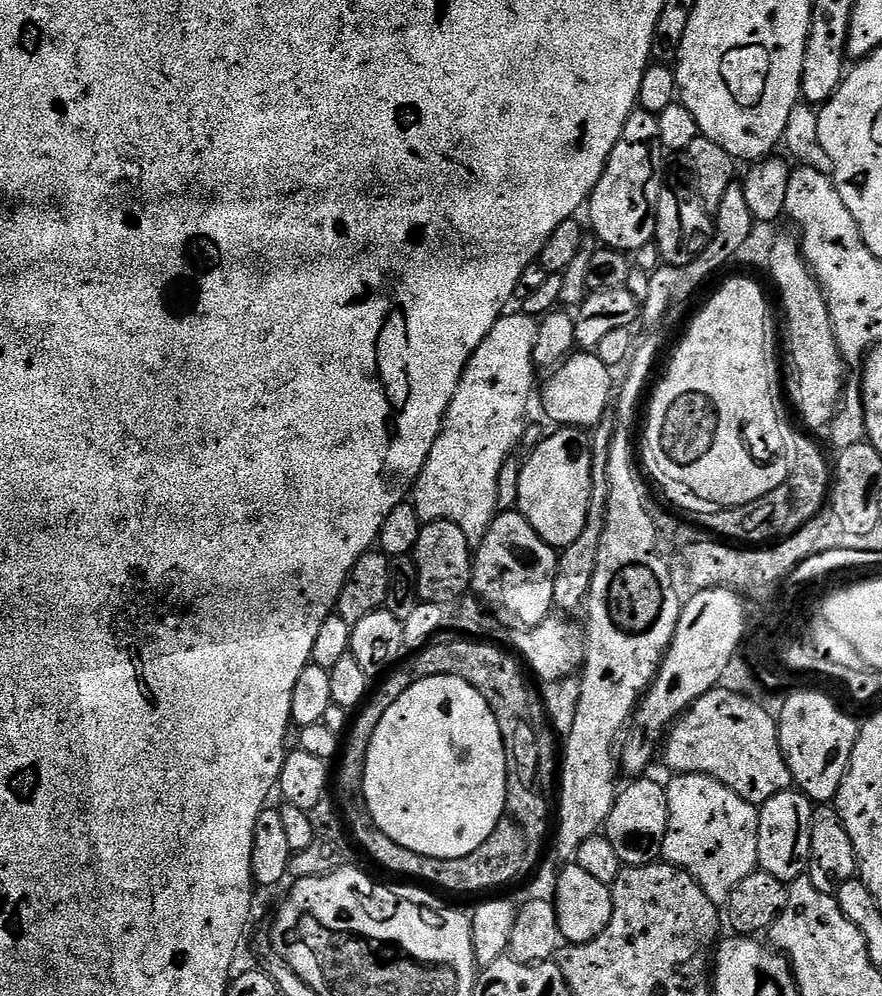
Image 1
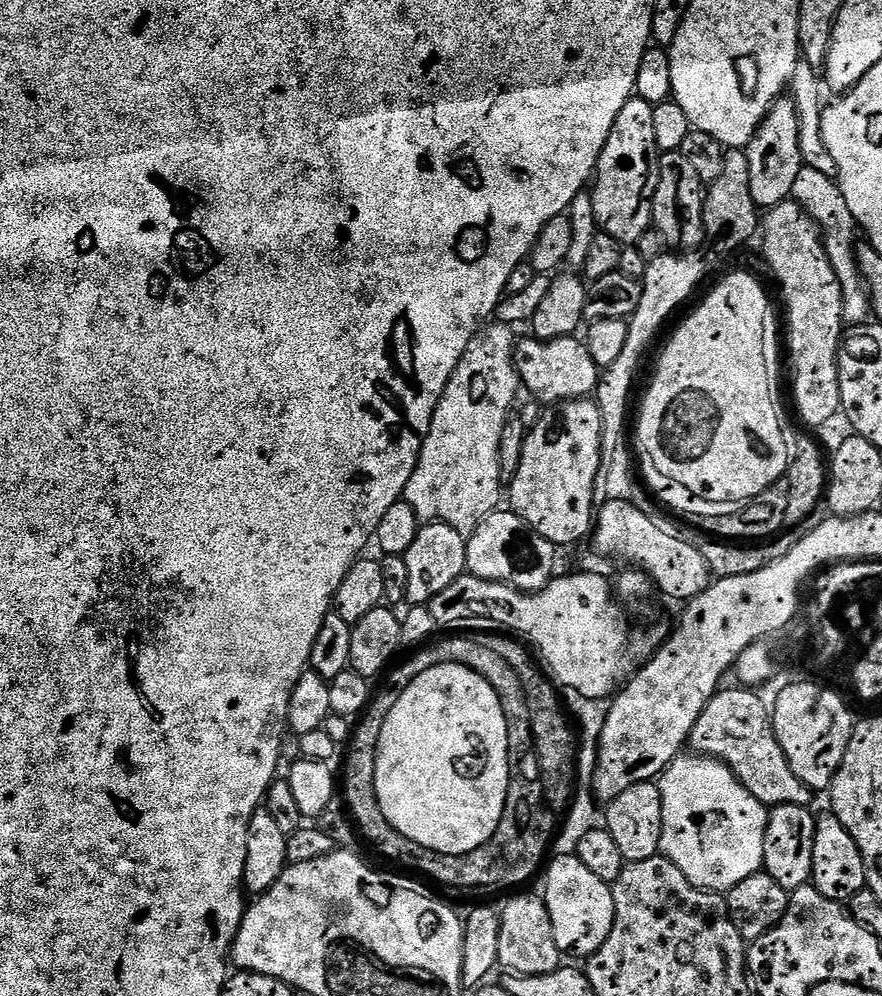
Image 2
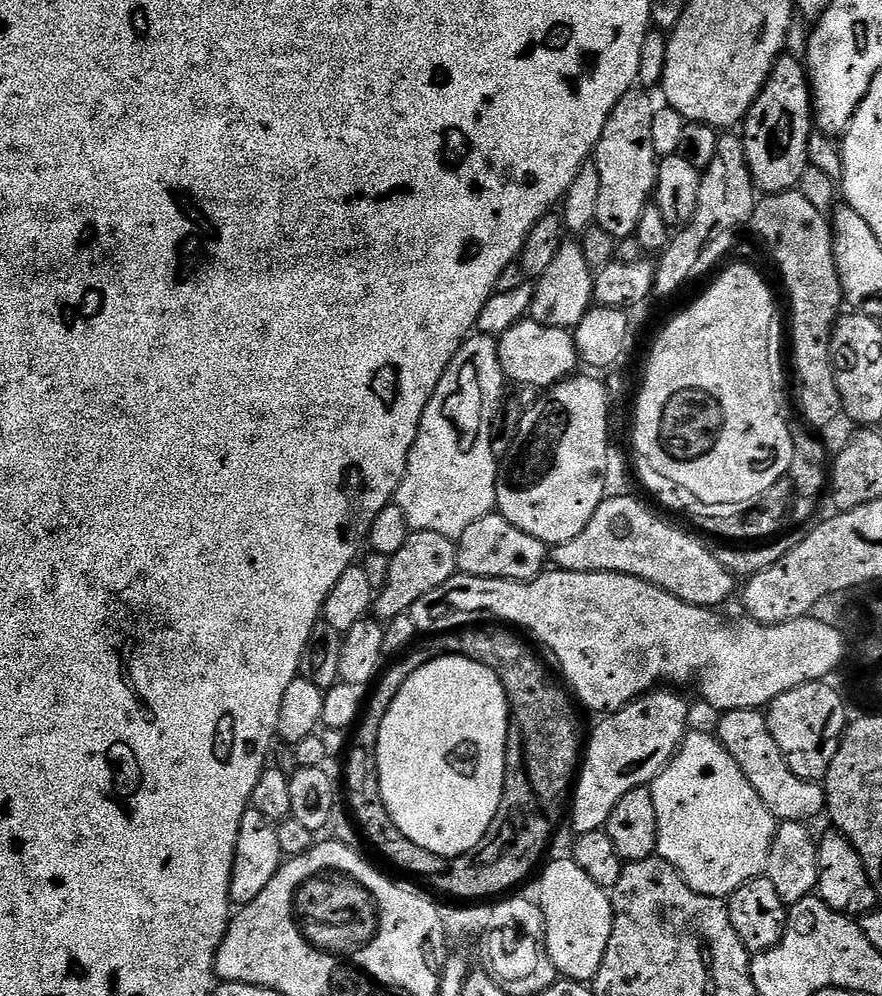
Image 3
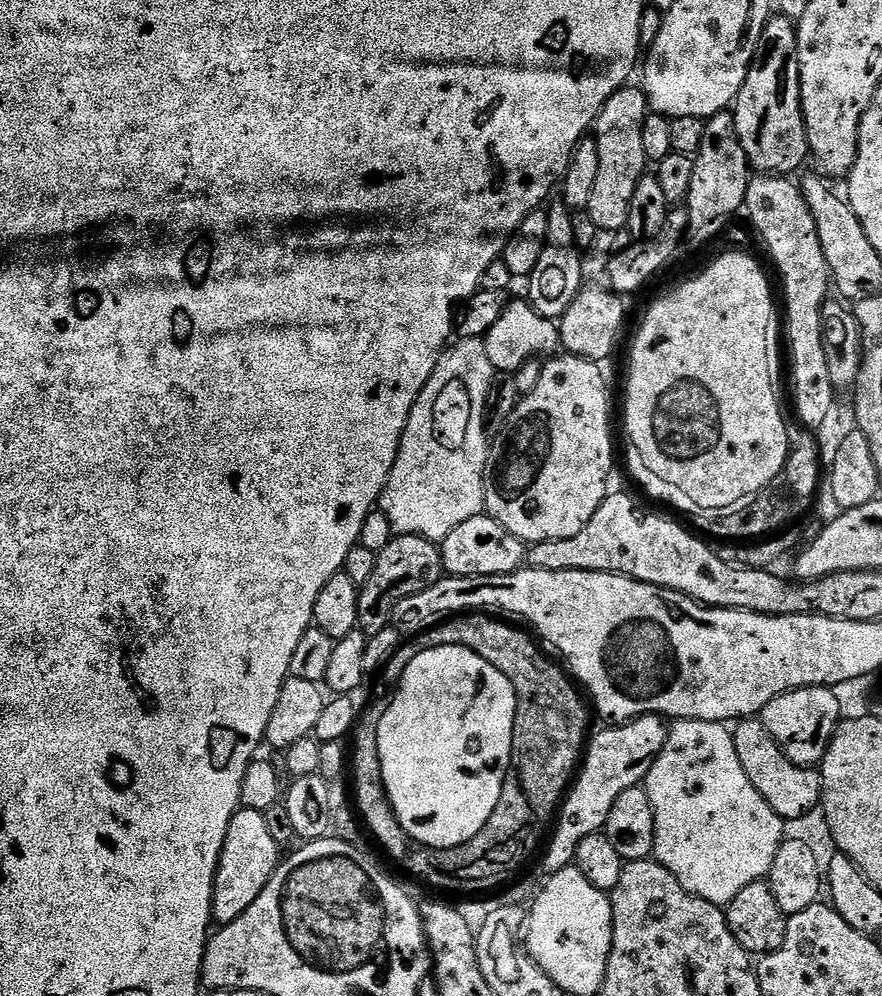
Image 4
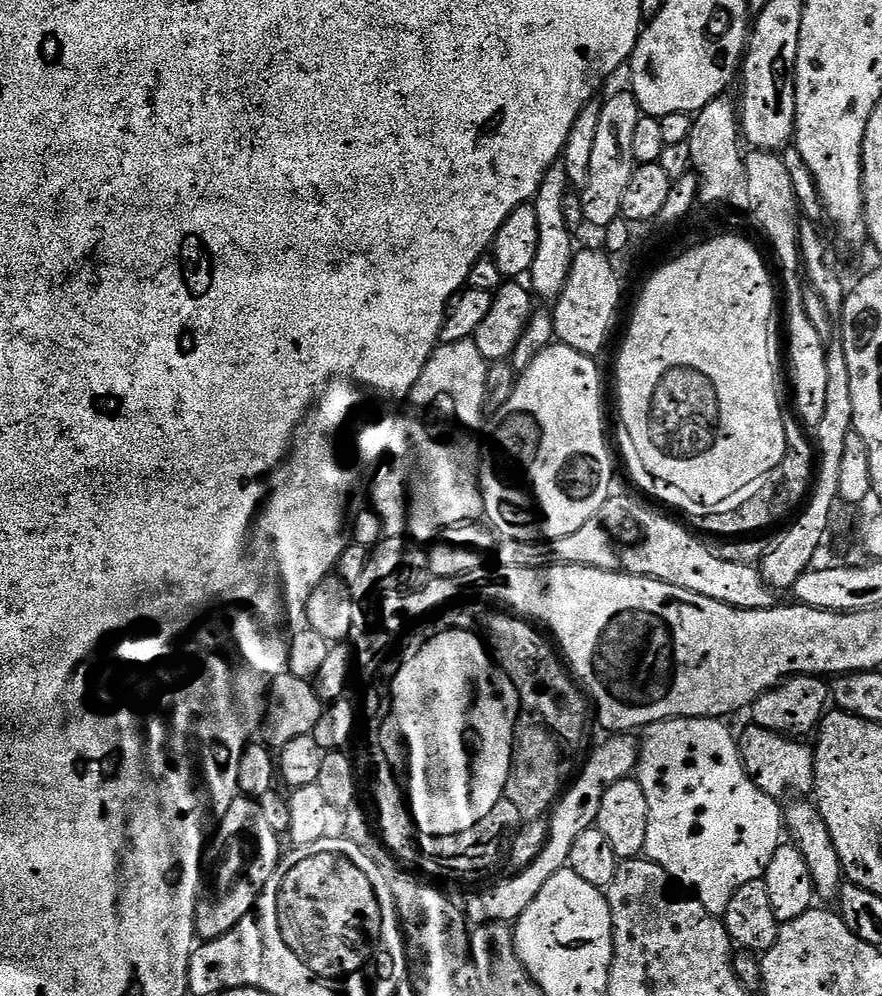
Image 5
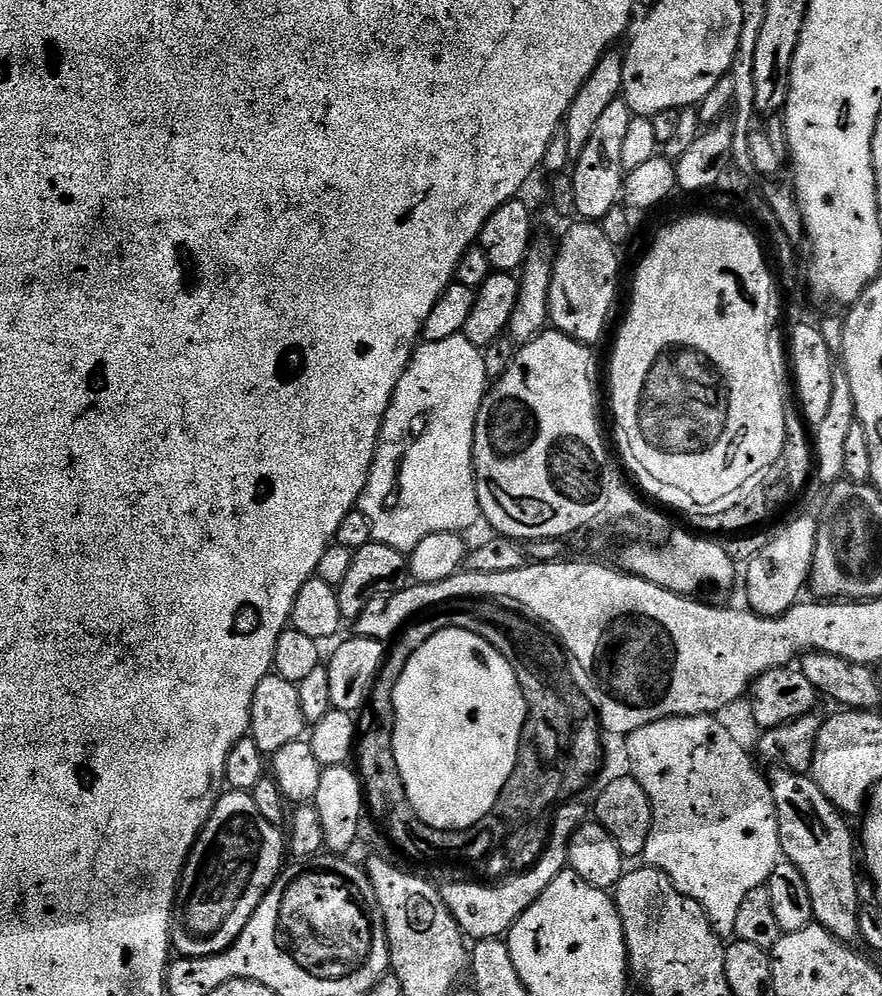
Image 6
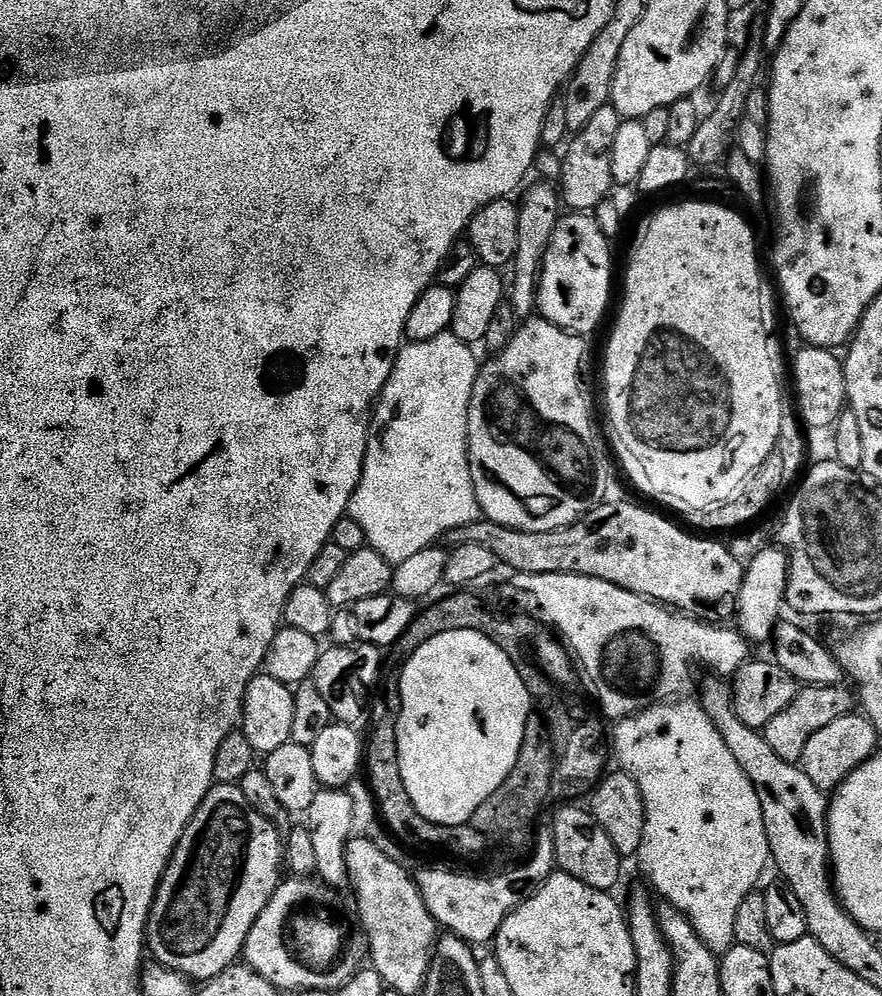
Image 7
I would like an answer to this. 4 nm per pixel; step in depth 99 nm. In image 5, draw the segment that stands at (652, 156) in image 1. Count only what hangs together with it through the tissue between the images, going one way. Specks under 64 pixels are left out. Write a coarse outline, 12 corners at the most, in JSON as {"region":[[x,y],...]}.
{"region":[[631,90],[600,104],[578,206],[596,230],[621,219],[638,166]]}

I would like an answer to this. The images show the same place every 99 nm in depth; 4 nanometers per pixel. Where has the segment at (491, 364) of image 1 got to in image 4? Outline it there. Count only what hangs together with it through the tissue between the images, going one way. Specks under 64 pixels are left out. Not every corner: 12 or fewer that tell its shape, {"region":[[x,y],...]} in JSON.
{"region":[[457,339],[410,410],[379,511],[442,542],[485,515],[494,370]]}

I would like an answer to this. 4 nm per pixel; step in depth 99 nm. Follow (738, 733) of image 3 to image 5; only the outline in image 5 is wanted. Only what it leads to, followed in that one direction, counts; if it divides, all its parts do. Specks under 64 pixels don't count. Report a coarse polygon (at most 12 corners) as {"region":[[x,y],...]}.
{"region":[[782,732],[739,733],[749,778],[776,801],[816,786],[816,753]]}

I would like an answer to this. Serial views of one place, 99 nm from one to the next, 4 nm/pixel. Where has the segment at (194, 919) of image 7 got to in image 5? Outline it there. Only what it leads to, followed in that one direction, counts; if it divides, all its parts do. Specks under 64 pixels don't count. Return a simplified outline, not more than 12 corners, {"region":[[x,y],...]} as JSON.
{"region":[[237,798],[204,849],[196,935],[226,934],[256,907],[281,837]]}

